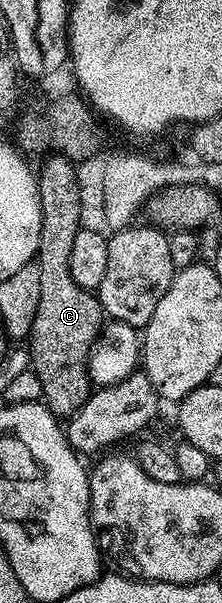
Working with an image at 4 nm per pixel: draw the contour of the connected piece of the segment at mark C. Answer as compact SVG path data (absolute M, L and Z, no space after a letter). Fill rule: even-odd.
M51 155L43 170L37 173L43 212L37 254L41 285L40 302L29 336L29 357L37 379L41 379L42 400L59 419L74 417L93 392L88 361L105 321L98 296L77 287L69 271L69 251L83 217L83 197L79 194L79 177L75 169L76 166L64 156Z

